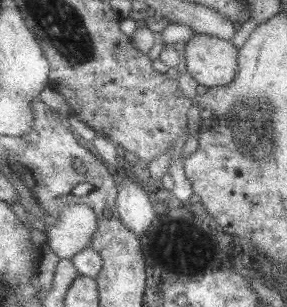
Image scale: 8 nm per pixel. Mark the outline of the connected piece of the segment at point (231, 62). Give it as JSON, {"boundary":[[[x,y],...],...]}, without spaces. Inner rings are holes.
{"boundary":[[[194,34],[184,46],[185,71],[207,88],[227,86],[238,69],[237,49],[230,40]]]}

